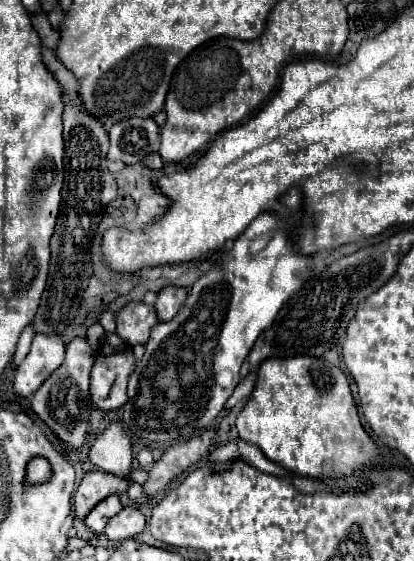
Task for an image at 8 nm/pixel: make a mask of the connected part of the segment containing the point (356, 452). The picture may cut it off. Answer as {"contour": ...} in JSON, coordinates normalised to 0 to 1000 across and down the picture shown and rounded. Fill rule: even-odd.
{"contour":[[[713,635],[713,638],[645,638],[621,660],[621,688],[601,717],[582,731],[572,752],[577,781],[630,799],[645,820],[684,834],[756,852],[824,852],[853,848],[862,838],[911,831],[920,820],[911,791],[877,766],[857,713],[848,709],[838,670],[785,638]]]}

